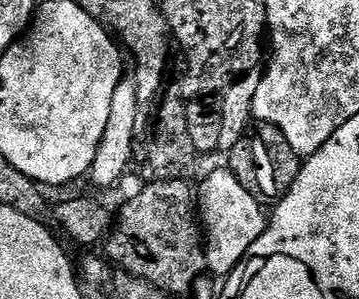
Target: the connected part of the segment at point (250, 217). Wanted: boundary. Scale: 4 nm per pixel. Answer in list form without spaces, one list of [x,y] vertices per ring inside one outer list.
[[[218,169],[203,183],[202,193],[200,189],[200,221],[208,238],[207,264],[213,274],[230,273],[238,264],[239,268],[247,260],[248,254],[255,248],[253,245],[261,239],[262,232],[266,229],[266,213],[261,204],[263,202],[250,193],[237,172],[229,173],[226,169]]]

